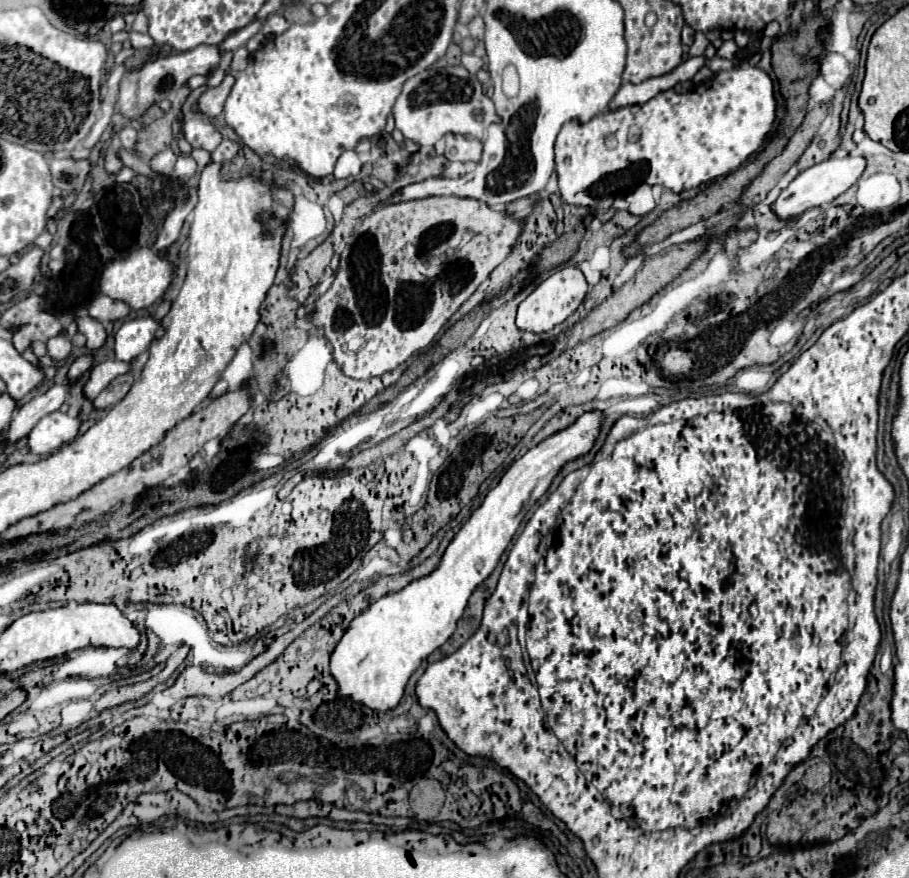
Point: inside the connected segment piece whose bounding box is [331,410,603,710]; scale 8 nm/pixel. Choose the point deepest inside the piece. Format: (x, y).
(385, 644)

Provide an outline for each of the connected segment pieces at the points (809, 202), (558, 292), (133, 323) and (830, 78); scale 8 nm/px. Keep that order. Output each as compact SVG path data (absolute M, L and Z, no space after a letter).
M845 156L845 158L829 158L825 162L819 162L811 168L807 168L805 172L801 172L781 194L779 198L775 200L773 204L773 210L779 218L787 220L787 218L795 218L799 214L803 214L805 210L809 208L815 208L815 206L821 206L821 204L827 204L831 200L835 200L839 194L843 194L845 190L849 190L857 180L859 176L863 174L865 170L865 158L861 156Z
M567 266L553 276L549 276L545 282L541 282L521 304L517 310L517 328L525 332L547 332L553 326L565 322L585 300L587 296L587 280L583 272L575 266Z
M143 316L125 322L115 334L115 360L133 362L135 356L145 352L153 338L163 336L163 326L153 316Z
M825 52L821 58L821 76L835 88L839 90L845 80L851 76L851 68L847 64L847 60L841 56L841 54L835 54L835 52Z

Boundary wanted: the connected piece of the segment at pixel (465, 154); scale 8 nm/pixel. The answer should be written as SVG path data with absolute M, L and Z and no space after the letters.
M447 134L445 142L445 158L449 162L479 162L483 152L481 140L467 138L461 134Z

